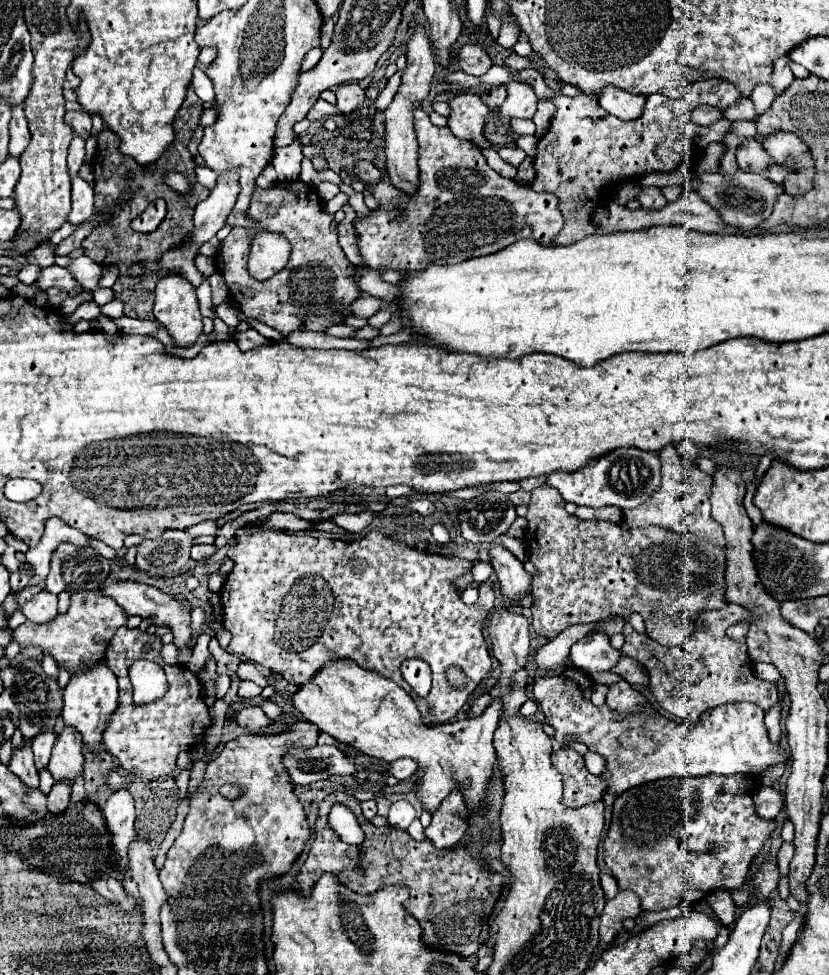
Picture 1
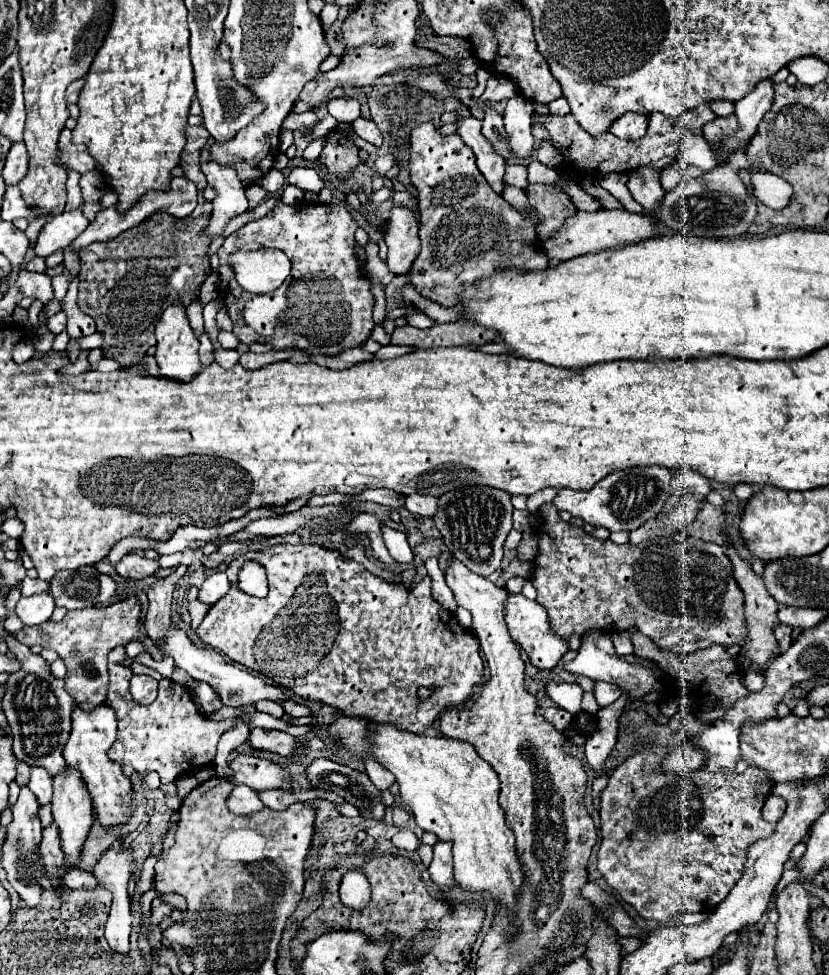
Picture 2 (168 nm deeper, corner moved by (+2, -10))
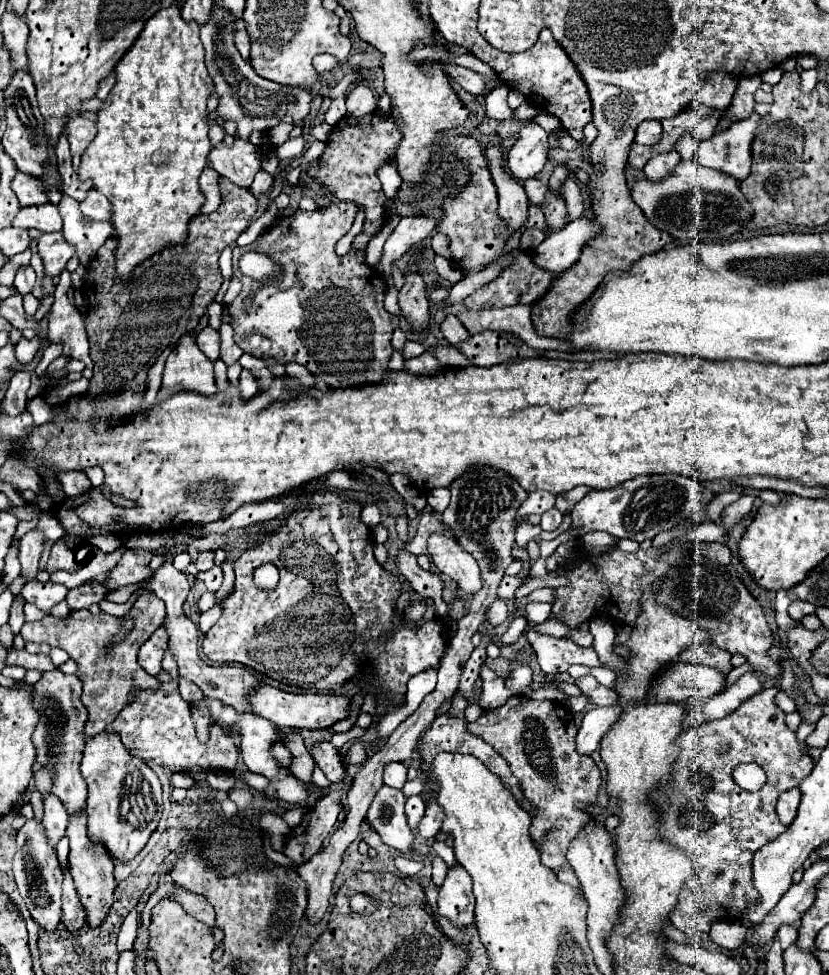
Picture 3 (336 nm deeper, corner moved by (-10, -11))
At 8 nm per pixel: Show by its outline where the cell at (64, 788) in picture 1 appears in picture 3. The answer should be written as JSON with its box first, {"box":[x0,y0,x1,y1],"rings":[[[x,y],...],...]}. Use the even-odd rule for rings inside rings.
{"box":[61,871,85,935],"rings":[[[65,871],[65,881],[63,881],[63,921],[61,923],[73,935],[85,925],[85,909],[81,907],[81,901],[77,899],[73,879],[69,877],[67,871]]]}

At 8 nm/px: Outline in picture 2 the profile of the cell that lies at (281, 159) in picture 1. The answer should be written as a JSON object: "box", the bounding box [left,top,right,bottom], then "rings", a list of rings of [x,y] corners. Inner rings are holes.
{"box":[259,168,285,192],"rings":[[[273,168],[273,170],[269,170],[269,174],[265,174],[265,178],[261,178],[261,182],[259,182],[267,192],[279,192],[283,186],[285,186],[285,176],[283,176],[283,172],[281,170],[277,170],[277,168]]]}

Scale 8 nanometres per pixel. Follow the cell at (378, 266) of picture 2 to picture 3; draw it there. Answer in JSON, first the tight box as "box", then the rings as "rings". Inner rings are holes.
{"box":[385,287,401,315],"rings":[[[389,287],[387,289],[387,295],[385,295],[385,309],[393,315],[401,315],[399,311],[399,305],[397,305],[397,289],[395,287]]]}

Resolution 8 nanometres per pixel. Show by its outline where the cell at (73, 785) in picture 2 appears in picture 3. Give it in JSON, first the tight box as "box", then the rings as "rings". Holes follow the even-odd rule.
{"box":[67,815,115,927],"rings":[[[77,815],[77,819],[69,821],[67,827],[67,837],[71,841],[71,853],[69,853],[69,873],[75,881],[75,889],[79,895],[79,901],[87,913],[87,925],[89,927],[99,927],[111,905],[113,905],[113,893],[115,893],[115,877],[113,877],[113,859],[109,859],[109,855],[105,855],[105,851],[101,851],[101,847],[93,847],[93,843],[89,843],[87,831],[85,831],[85,815]]]}

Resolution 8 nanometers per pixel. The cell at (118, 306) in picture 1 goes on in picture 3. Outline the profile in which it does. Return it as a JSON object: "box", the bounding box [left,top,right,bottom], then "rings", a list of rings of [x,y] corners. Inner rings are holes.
{"box":[35,343,63,377],"rings":[[[50,343],[49,346],[45,349],[43,357],[35,369],[35,375],[37,377],[43,377],[45,371],[47,371],[48,365],[57,357],[62,354],[63,345],[60,343]]]}

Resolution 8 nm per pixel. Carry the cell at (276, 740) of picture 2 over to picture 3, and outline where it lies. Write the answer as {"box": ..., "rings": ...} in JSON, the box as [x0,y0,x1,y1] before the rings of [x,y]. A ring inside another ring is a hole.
{"box":[311,743,347,781],"rings":[[[317,743],[313,749],[311,749],[311,755],[317,763],[317,767],[333,781],[343,781],[343,777],[347,775],[345,771],[345,763],[341,759],[341,753],[337,747],[333,747],[331,743]]]}

